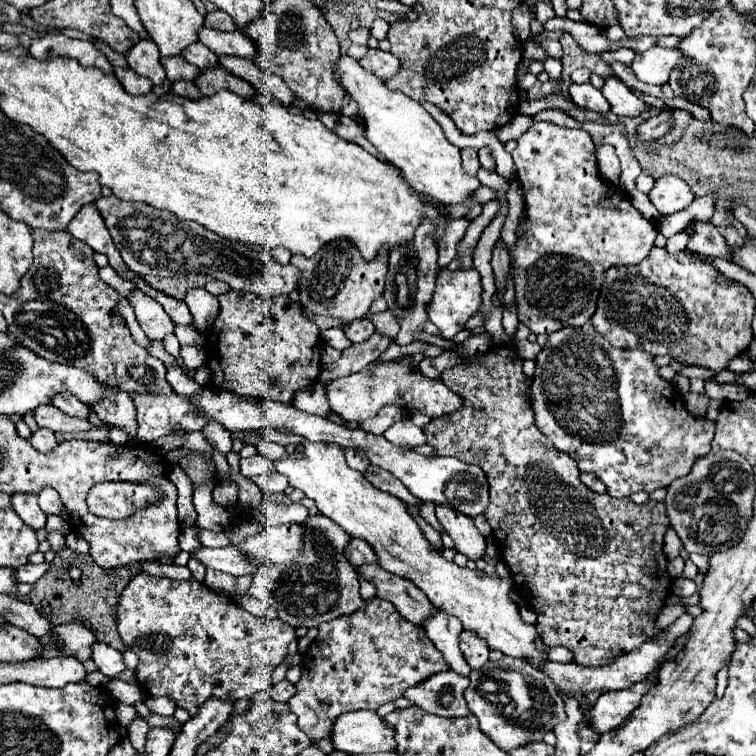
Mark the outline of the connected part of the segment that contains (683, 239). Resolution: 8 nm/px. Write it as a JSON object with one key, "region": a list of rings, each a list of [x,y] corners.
{"region":[[[682,231],[682,233],[674,235],[674,237],[670,237],[670,239],[666,241],[664,249],[670,251],[670,253],[672,253],[672,251],[682,251],[682,249],[686,249],[688,239],[690,239],[690,231]]]}

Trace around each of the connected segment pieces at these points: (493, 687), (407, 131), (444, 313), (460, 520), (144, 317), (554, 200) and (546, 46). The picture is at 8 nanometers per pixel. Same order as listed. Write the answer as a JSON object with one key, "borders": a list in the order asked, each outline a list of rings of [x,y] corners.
{"borders":[[[[502,657],[496,663],[488,661],[482,669],[472,671],[468,679],[470,685],[464,691],[464,699],[468,701],[470,713],[478,717],[480,729],[504,751],[540,741],[544,733],[566,719],[564,701],[552,679],[542,671],[534,671],[534,667],[522,659]]],[[[342,55],[338,61],[336,79],[364,113],[366,139],[402,171],[412,189],[432,197],[444,207],[466,203],[474,195],[480,181],[464,171],[460,149],[444,137],[440,125],[418,101],[402,95],[400,91],[390,91],[382,79],[364,71],[358,61],[348,55]]],[[[474,267],[460,269],[460,271],[438,271],[436,287],[432,293],[432,301],[426,305],[428,319],[440,329],[444,339],[452,339],[458,331],[464,329],[464,323],[478,311],[482,305],[482,287],[480,287],[480,275]]],[[[448,503],[436,505],[436,517],[440,525],[446,529],[446,533],[452,537],[456,551],[464,553],[472,561],[482,559],[486,549],[486,539],[474,527],[470,517],[462,515],[460,511],[454,511],[454,507],[450,507]]],[[[134,291],[132,297],[128,297],[128,301],[130,301],[130,305],[136,313],[136,319],[148,339],[164,341],[164,337],[168,333],[174,333],[176,325],[158,301],[154,301],[152,297],[148,297],[140,291]]],[[[546,121],[534,123],[518,137],[518,147],[512,151],[512,157],[526,201],[526,227],[512,247],[506,245],[514,269],[512,279],[516,289],[514,303],[518,307],[518,319],[532,333],[546,335],[564,327],[580,327],[596,311],[596,299],[604,273],[612,265],[638,265],[654,247],[654,239],[658,235],[656,225],[644,219],[620,189],[608,187],[602,181],[596,169],[594,143],[582,129],[558,127]]],[[[538,39],[538,43],[540,43],[540,47],[542,47],[550,57],[556,57],[556,59],[562,57],[562,47],[560,47],[558,41],[552,41],[552,39]]]]}

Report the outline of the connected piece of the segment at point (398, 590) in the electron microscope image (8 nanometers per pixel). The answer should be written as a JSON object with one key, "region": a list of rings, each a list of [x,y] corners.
{"region":[[[376,563],[362,565],[358,569],[358,577],[372,583],[376,587],[376,597],[390,601],[404,619],[410,619],[410,623],[418,625],[422,623],[422,619],[426,619],[426,615],[436,611],[418,587],[402,577],[382,571],[382,567],[378,567]]]}

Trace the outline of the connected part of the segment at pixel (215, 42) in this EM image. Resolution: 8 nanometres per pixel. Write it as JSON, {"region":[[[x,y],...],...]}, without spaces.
{"region":[[[202,27],[198,31],[198,41],[202,41],[212,53],[216,55],[234,55],[234,57],[254,57],[256,45],[250,37],[246,37],[242,31],[216,31],[210,27]]]}

